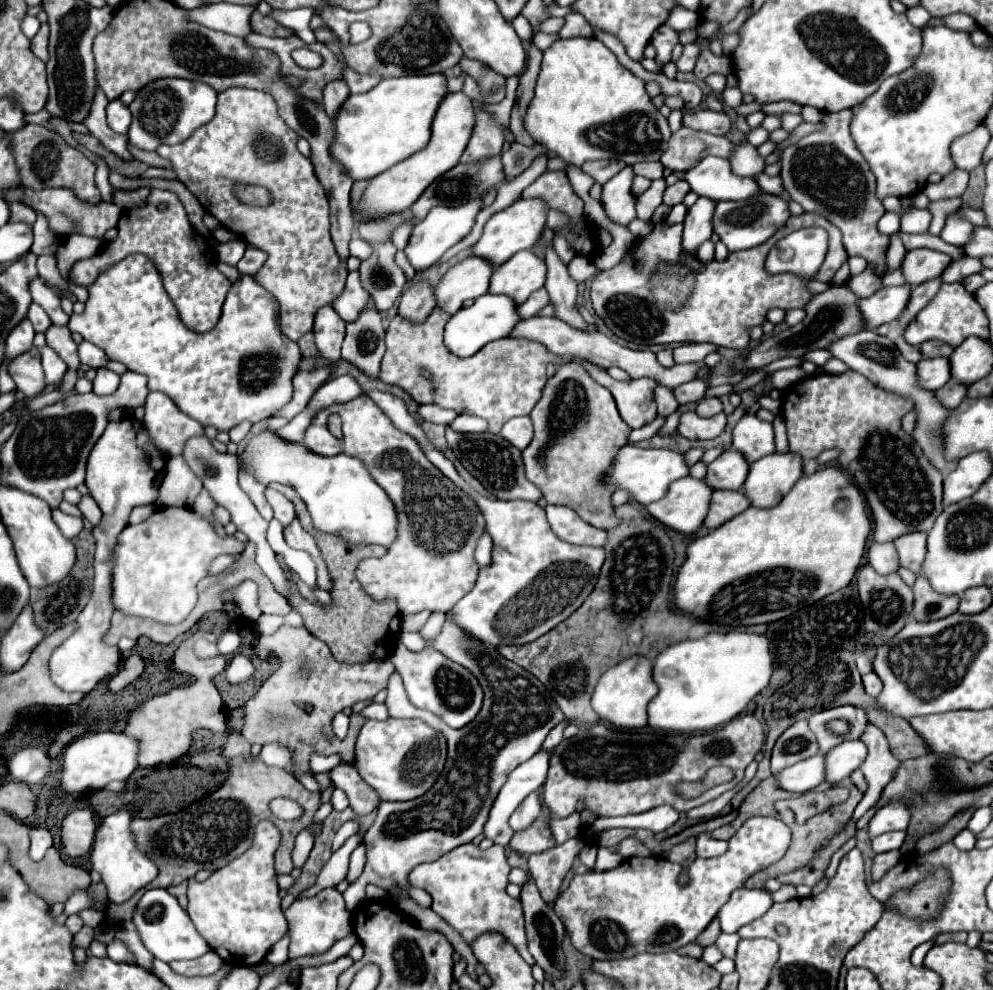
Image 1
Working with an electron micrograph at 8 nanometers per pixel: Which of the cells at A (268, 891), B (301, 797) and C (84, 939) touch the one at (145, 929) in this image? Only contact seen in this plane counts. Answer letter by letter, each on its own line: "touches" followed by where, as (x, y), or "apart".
A: touches (197, 928)
B: touches (143, 894)
C: apart

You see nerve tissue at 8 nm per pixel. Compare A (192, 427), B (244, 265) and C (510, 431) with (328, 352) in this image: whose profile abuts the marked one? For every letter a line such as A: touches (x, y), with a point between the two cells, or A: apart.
A: apart
B: apart
C: apart

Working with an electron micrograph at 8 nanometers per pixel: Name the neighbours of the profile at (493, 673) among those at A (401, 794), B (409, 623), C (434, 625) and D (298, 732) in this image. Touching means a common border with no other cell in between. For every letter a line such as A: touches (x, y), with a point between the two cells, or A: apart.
A: touches (444, 763)
B: touches (409, 632)
C: touches (436, 637)
D: touches (388, 679)

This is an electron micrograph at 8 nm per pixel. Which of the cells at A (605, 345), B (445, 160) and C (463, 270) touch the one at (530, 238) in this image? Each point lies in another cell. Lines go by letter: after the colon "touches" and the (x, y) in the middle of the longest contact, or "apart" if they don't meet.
A: apart
B: apart
C: touches (484, 258)

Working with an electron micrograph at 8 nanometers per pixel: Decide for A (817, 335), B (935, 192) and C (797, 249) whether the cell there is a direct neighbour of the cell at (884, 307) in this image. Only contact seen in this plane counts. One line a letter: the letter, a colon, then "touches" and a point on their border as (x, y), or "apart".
A: touches (860, 314)
B: apart
C: apart

